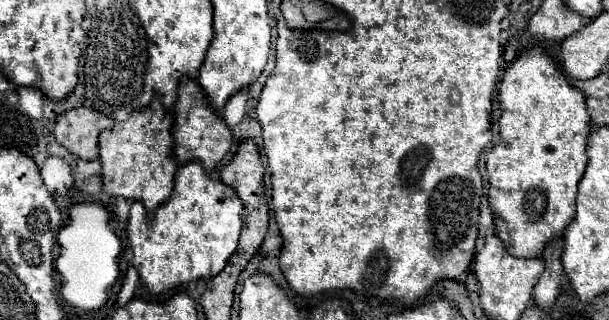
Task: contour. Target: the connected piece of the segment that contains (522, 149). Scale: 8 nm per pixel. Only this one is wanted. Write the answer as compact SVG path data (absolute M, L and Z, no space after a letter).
M532 47L528 51L524 51L518 59L514 59L506 71L504 77L500 81L498 87L498 101L500 101L500 141L488 151L486 155L486 171L488 171L488 181L490 181L490 189L488 189L488 201L490 201L490 209L494 213L494 225L496 225L496 233L500 235L500 239L504 241L506 249L510 255L516 257L538 257L544 251L544 245L556 237L560 237L564 233L564 229L570 225L574 213L576 213L576 187L578 181L582 179L582 173L586 169L586 139L592 131L592 121L588 117L586 105L584 105L584 93L580 93L570 81L566 81L566 73L562 69L558 69L558 65L552 61L552 57L544 55L546 51L542 47Z

